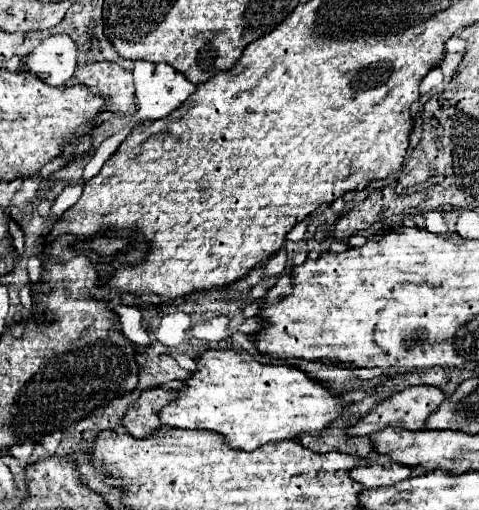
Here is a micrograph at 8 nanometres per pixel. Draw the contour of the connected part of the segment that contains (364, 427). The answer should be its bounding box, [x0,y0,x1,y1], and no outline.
[347,386,445,436]

